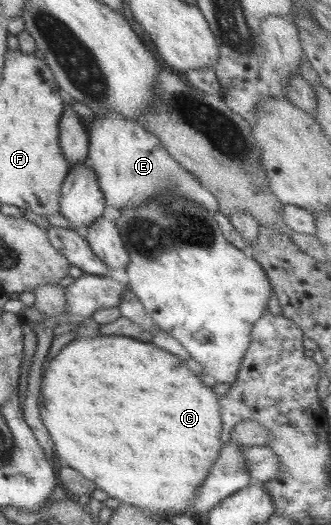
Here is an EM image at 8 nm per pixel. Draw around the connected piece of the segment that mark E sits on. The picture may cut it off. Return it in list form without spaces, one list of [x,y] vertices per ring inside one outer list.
[[[118,113],[96,115],[90,123],[89,145],[85,163],[91,166],[96,174],[96,182],[102,191],[105,206],[114,210],[133,208],[137,204],[147,202],[161,192],[174,192],[184,196],[202,208],[215,213],[218,208],[217,200],[182,168],[163,148],[159,138],[148,132],[139,122],[122,119]]]

